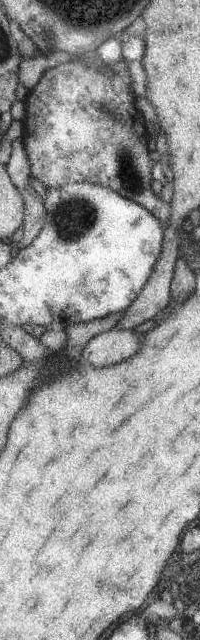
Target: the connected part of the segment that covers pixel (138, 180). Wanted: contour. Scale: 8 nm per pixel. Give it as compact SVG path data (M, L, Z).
M74 55L72 61L50 69L40 85L31 91L26 102L24 117L26 133L23 136L32 160L33 179L40 181L48 190L76 182L110 186L113 190L118 190L118 193L150 209L152 213L161 217L164 225L168 227L172 205L152 189L152 181L154 181L152 171L156 162L152 157L151 130L146 127L146 117L137 106L138 95L137 90L134 89L134 73L130 73L130 65L126 59L122 59L114 66L105 66L116 74L107 76L94 65L79 61Z

